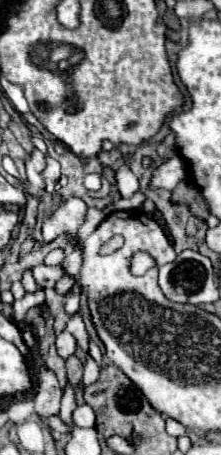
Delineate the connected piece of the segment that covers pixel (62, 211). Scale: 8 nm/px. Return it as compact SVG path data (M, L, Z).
M70 197L52 207L42 217L42 245L52 243L58 235L66 235L78 247L78 229L86 221L88 205L80 197Z

